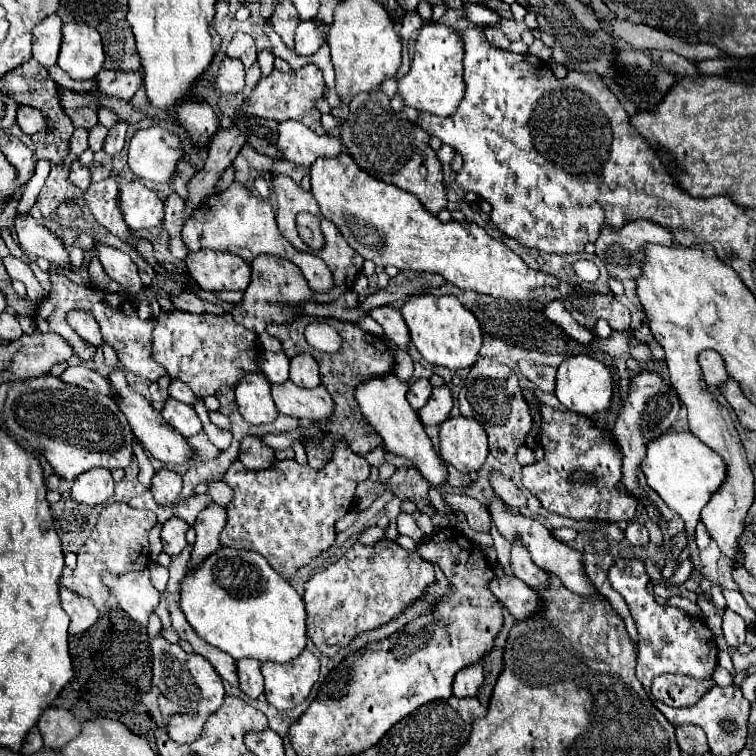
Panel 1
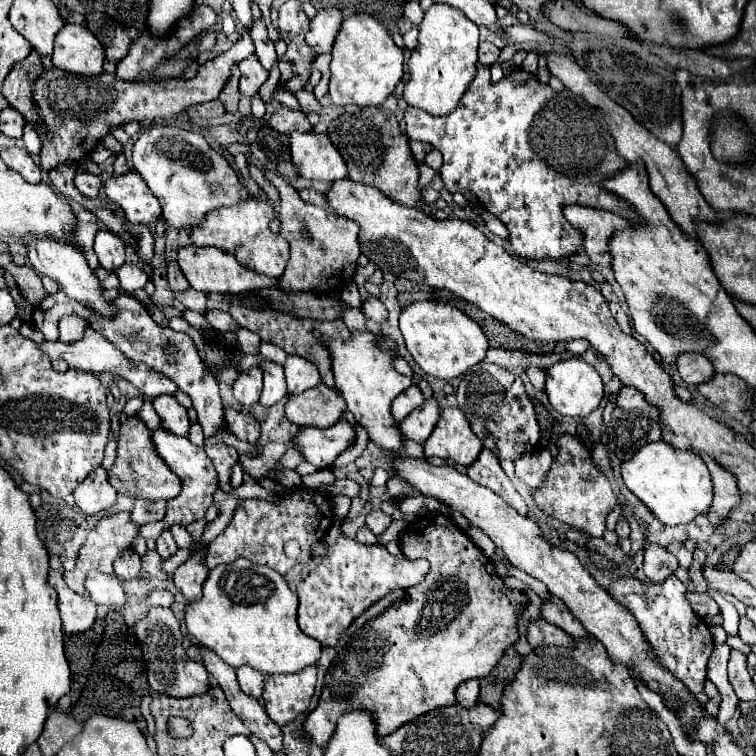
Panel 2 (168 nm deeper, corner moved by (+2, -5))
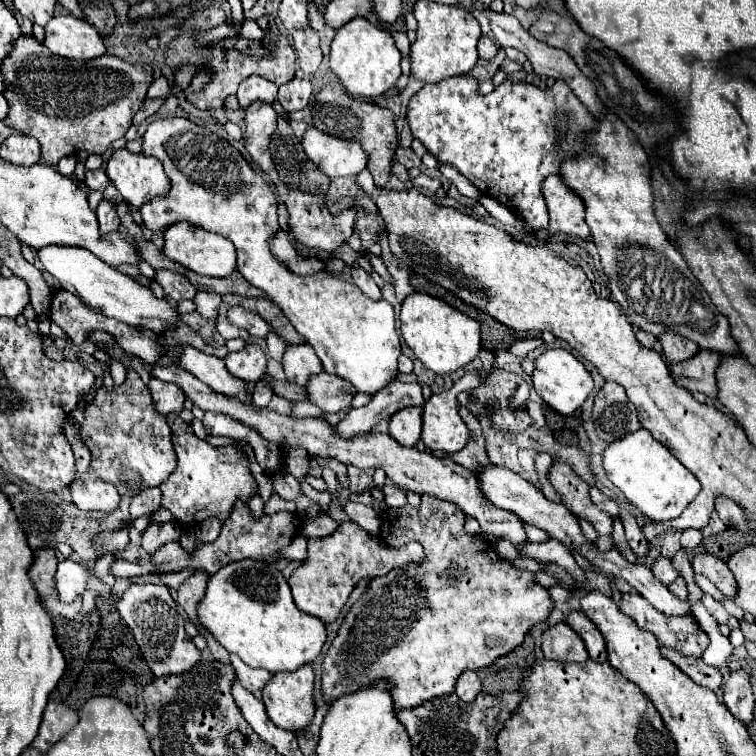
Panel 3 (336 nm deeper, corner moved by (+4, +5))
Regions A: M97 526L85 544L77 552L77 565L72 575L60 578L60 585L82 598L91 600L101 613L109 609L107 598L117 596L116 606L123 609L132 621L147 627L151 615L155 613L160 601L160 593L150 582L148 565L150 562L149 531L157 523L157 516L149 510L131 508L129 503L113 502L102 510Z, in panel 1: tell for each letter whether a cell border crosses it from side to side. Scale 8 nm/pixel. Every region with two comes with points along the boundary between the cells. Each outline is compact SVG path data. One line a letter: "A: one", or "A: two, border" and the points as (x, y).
A: two, border (147, 568), (122, 574), (105, 572), (101, 580), (110, 591), (111, 597)

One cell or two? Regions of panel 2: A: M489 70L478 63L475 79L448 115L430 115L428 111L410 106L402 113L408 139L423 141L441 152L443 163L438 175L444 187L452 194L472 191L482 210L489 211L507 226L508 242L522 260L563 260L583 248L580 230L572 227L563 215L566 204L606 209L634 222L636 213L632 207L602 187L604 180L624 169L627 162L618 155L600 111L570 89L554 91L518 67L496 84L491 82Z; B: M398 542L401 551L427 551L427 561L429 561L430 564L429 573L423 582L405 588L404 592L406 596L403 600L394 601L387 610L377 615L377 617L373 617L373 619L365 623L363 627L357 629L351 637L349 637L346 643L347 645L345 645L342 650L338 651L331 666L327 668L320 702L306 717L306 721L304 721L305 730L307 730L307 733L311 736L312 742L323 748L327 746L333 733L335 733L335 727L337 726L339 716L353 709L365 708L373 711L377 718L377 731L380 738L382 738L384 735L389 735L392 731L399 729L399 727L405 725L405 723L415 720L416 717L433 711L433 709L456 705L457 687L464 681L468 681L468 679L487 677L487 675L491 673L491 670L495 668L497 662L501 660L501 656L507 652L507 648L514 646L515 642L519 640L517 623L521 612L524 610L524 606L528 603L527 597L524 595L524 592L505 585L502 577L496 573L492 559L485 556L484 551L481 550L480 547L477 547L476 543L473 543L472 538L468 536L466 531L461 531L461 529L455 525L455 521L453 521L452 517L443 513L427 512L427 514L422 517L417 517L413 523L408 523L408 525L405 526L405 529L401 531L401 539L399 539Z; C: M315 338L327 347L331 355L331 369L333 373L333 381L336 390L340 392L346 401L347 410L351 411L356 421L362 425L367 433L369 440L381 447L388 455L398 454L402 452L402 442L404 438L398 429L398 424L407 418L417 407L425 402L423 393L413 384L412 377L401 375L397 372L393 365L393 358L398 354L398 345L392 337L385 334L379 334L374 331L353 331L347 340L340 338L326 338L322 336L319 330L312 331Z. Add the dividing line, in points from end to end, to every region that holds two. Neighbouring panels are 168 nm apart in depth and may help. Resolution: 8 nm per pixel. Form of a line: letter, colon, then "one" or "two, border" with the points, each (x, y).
A: one
B: one
C: two, border (412, 384), (405, 388), (391, 402), (391, 416), (397, 424)

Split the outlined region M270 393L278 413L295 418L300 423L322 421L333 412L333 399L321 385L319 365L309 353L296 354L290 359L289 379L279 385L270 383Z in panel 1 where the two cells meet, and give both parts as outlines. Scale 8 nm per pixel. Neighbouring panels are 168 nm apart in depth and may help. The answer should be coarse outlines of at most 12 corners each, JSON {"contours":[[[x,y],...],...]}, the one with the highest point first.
{"contours":[[[309,353],[290,359],[289,380],[302,388],[321,385]],[[270,383],[278,413],[300,423],[322,421],[333,399],[322,385]]]}

